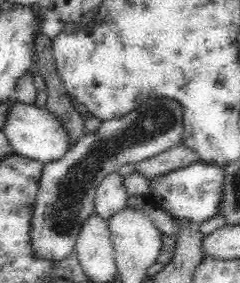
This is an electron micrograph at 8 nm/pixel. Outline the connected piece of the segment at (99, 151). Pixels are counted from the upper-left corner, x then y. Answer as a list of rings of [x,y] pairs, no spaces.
[[[147,97],[127,114],[103,121],[93,134],[84,134],[59,160],[45,164],[31,220],[35,255],[59,262],[73,253],[83,222],[94,214],[96,188],[100,182],[125,164],[137,164],[179,145],[182,130],[182,108],[176,100]]]

